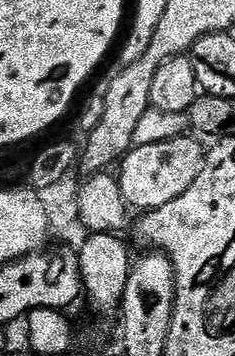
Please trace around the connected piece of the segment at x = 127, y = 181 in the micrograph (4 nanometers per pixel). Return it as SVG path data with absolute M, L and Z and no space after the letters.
M190 135L172 140L141 142L127 153L118 169L118 185L129 208L147 213L166 206L196 181L206 162L206 149Z

